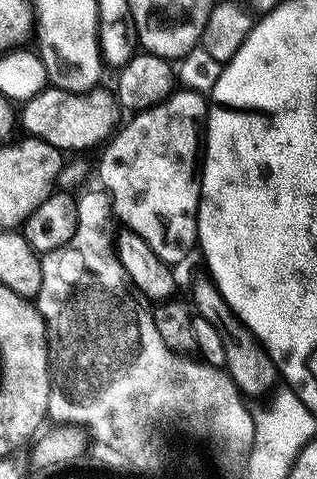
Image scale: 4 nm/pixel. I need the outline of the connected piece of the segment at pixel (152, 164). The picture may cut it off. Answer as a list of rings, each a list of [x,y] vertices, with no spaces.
[[[176,88],[169,98],[145,110],[135,111],[129,117],[132,119],[128,123],[125,121],[100,150],[105,149],[100,154],[99,185],[108,191],[115,217],[119,221],[121,218],[127,229],[142,236],[142,240],[154,248],[158,258],[173,268],[179,267],[179,262],[186,261],[188,253],[198,246],[196,229],[200,207],[200,168],[209,105],[209,99],[203,93]]]

